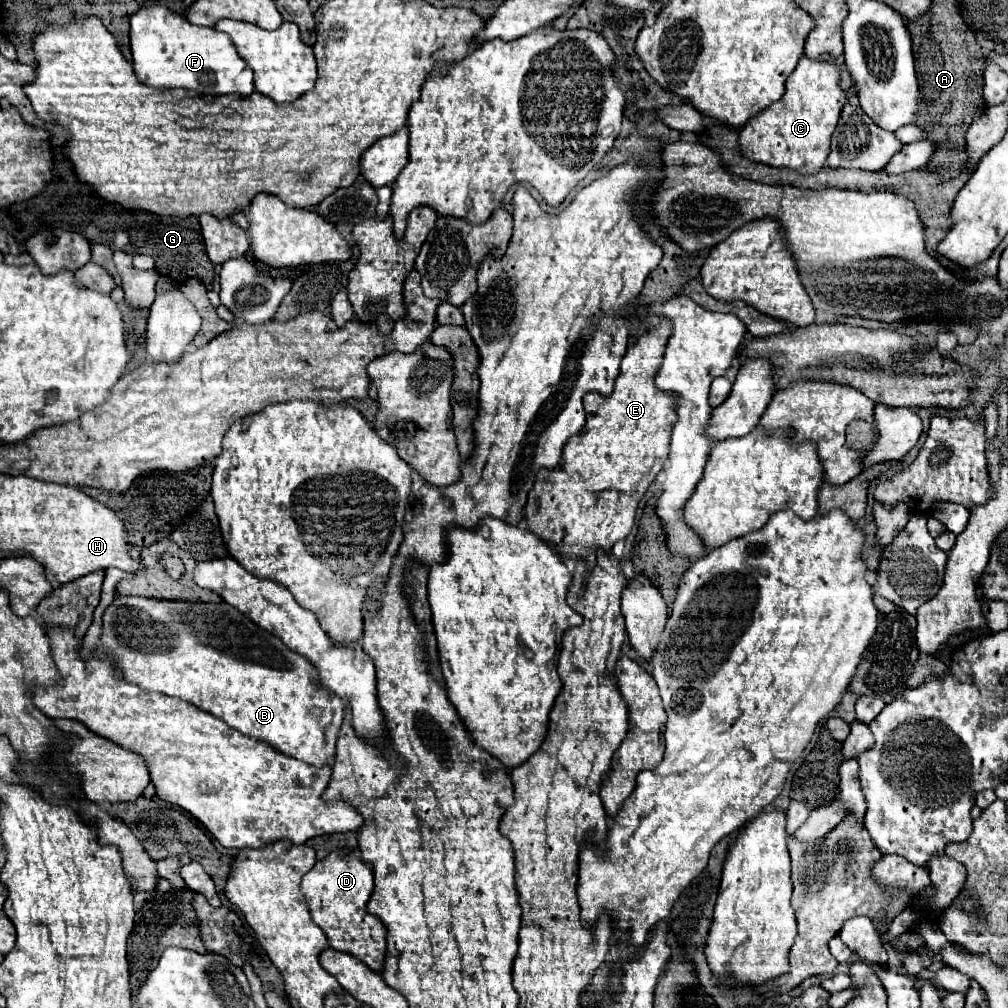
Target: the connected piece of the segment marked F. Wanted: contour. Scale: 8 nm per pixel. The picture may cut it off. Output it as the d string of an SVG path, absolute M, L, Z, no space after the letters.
M166 6L140 8L130 16L130 46L136 78L148 86L196 90L202 94L238 94L244 98L254 92L252 70L238 56L226 34L194 26Z

